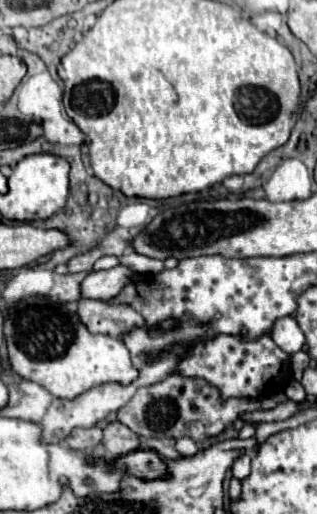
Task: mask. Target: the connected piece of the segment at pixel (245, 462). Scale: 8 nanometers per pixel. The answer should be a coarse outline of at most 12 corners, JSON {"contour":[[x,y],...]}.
{"contour":[[243,455],[233,465],[233,477],[245,479],[251,471],[251,457]]}

